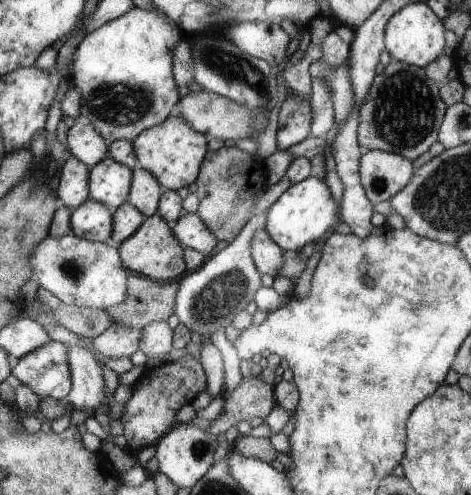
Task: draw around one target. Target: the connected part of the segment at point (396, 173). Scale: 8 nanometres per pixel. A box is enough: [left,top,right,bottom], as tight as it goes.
[359,151,415,206]

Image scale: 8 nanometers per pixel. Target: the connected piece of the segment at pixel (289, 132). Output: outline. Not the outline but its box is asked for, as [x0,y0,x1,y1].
[278,92,313,151]

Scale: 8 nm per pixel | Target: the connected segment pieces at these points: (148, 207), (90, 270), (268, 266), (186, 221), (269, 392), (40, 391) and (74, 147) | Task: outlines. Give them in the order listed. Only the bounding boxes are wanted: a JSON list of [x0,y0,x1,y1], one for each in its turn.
[[129,170,165,218],[34,232,128,309],[251,229,283,278],[174,213,218,255],[206,377,277,437],[11,342,72,401],[68,120,108,169]]

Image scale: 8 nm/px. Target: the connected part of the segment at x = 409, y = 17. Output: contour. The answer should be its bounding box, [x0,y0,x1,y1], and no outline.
[385,1,444,67]

